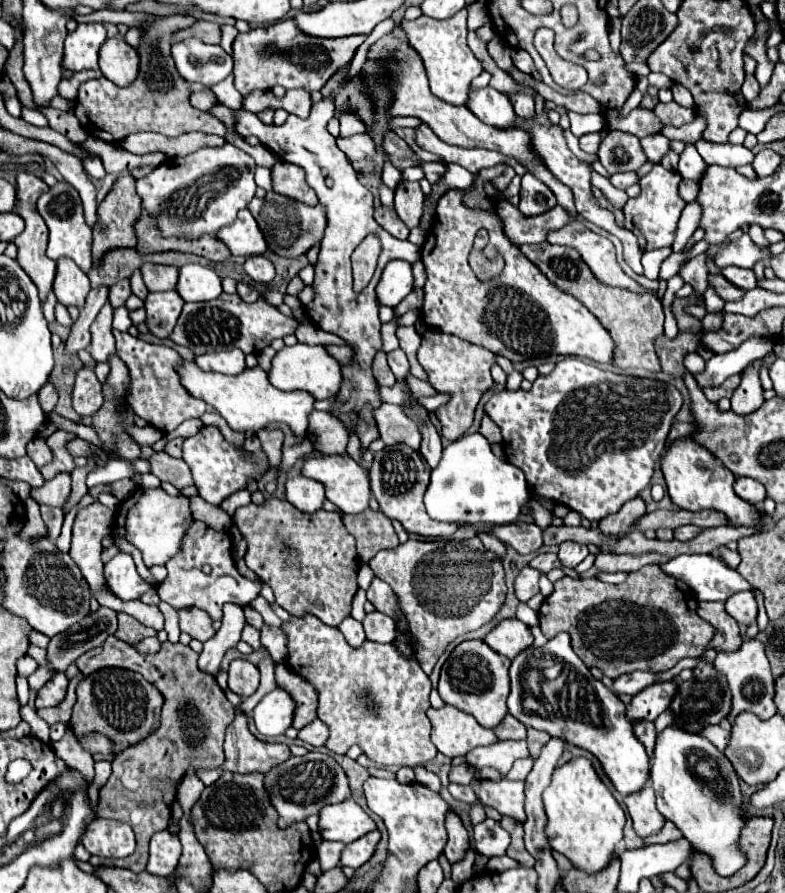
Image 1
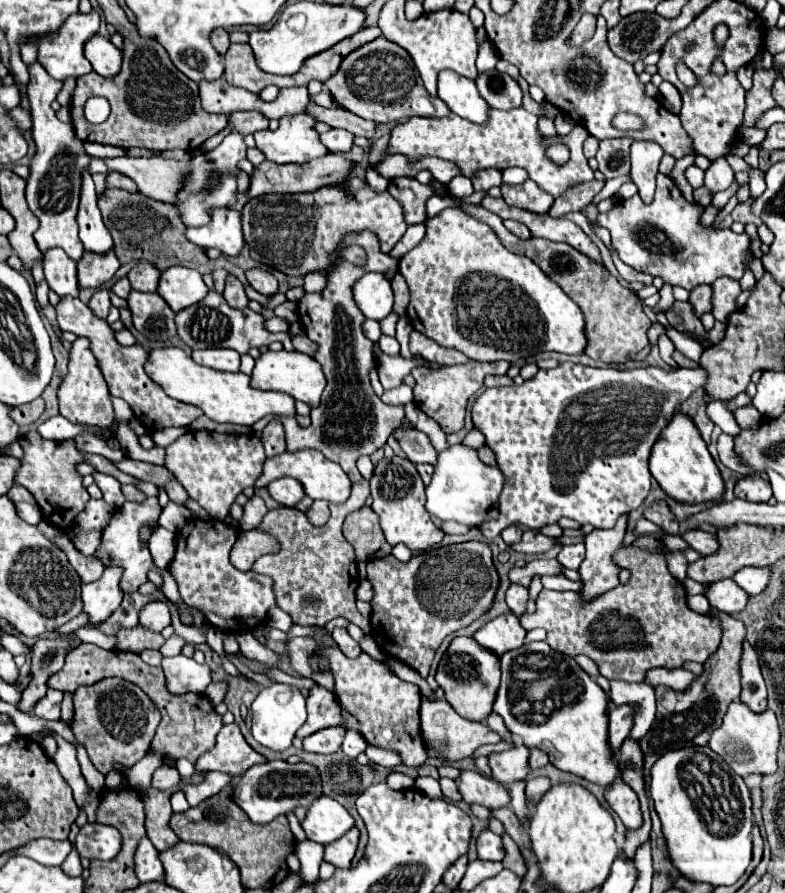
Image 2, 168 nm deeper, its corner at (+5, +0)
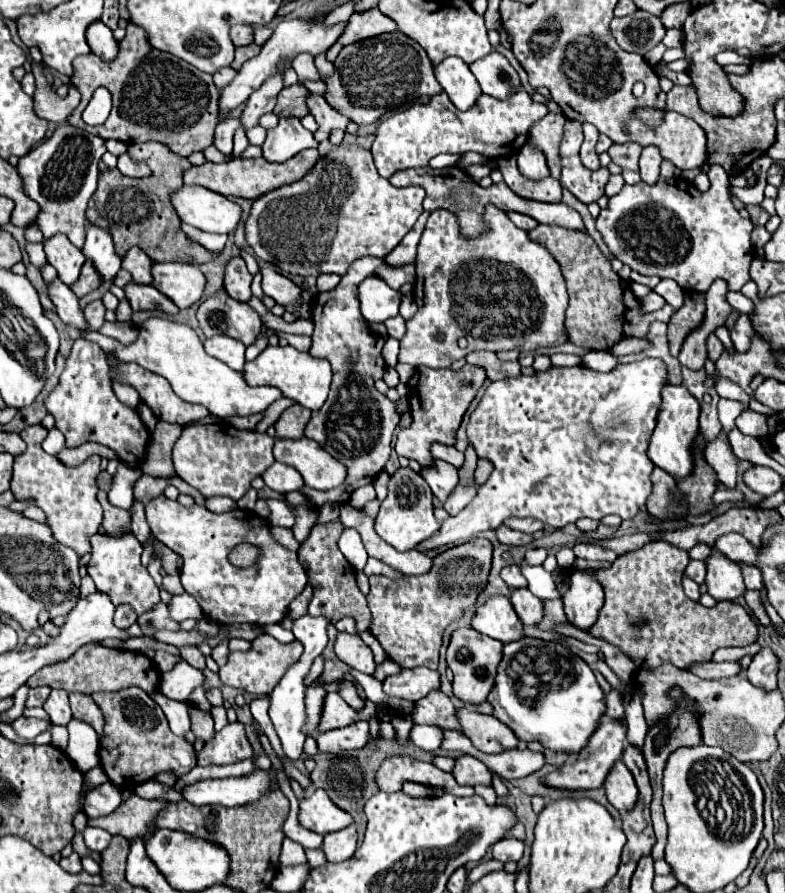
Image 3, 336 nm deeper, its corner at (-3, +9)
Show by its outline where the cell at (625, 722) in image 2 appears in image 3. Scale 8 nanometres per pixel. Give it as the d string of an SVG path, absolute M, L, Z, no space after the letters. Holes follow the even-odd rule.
M603 718L603 722L599 724L599 728L595 730L595 734L589 740L589 746L577 754L577 758L571 760L571 764L563 764L557 772L551 772L543 778L545 784L549 786L557 786L557 788L569 788L569 790L591 790L591 788L599 788L603 786L609 770L613 768L613 764L621 758L621 752L625 748L627 742L627 724L625 720L613 720L613 718Z

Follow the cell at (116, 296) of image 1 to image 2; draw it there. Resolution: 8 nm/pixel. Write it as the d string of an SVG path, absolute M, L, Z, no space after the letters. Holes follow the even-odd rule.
M99 289L99 291L93 293L93 297L91 297L91 301L89 301L89 309L93 311L95 317L99 317L99 319L107 319L107 315L109 315L109 307L111 307L109 295L111 295L111 291L107 291L107 289Z

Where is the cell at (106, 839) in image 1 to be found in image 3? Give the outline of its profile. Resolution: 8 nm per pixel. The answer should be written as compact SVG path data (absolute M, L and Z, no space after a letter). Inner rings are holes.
M87 826L85 832L83 832L83 838L85 838L87 848L91 848L91 850L95 850L95 852L103 852L103 850L109 846L109 842L111 842L113 836L111 836L109 832L101 830L101 828Z

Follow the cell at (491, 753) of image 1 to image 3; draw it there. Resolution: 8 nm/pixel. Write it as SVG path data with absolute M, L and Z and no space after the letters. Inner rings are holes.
M507 750L501 754L481 754L479 752L477 758L483 760L489 766L489 770L497 772L499 776L507 780L525 778L537 772L545 764L543 754L531 752L531 750Z

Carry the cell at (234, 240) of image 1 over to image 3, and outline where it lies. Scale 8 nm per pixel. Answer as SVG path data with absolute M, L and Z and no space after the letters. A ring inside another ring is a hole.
M183 186L171 194L171 202L185 224L203 232L229 234L241 222L241 206L201 186Z

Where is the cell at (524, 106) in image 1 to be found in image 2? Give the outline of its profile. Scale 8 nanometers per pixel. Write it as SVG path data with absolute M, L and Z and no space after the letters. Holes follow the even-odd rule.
M491 69L491 71L477 75L475 83L477 83L481 97L489 103L489 107L503 109L503 111L521 107L521 97L523 97L521 87L507 73Z

